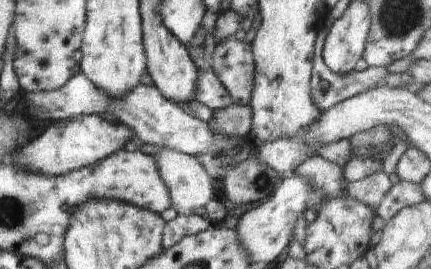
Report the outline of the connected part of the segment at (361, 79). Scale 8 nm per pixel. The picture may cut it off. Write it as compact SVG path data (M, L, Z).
M319 36L315 41L309 85L311 100L321 112L349 97L369 90L378 82L383 85L383 79L389 74L386 67L368 66L366 70L352 71L345 76L328 69L322 57L323 41L323 36Z

